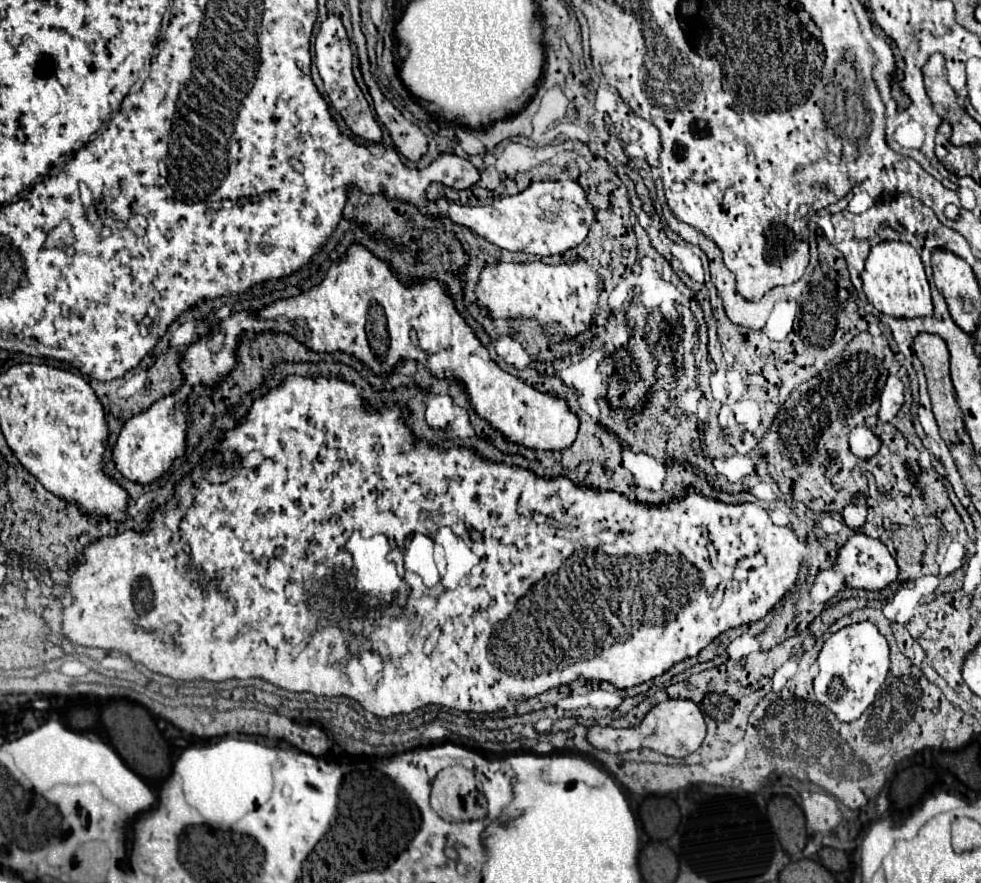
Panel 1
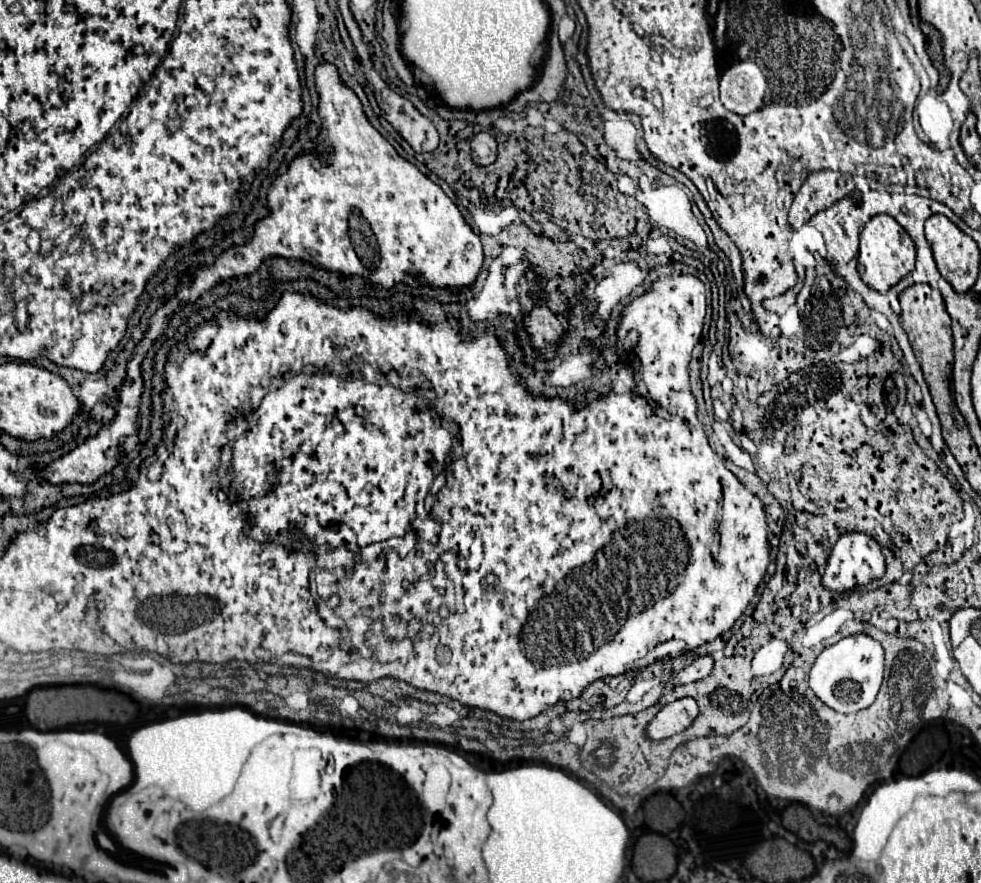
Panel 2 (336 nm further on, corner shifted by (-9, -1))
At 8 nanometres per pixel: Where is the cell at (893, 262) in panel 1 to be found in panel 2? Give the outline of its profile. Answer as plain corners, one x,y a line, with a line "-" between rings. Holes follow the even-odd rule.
888,215
872,217
860,235
860,255
858,255
858,273
862,281
874,291
886,293
894,287
902,277
914,271
916,265
916,247
910,235

